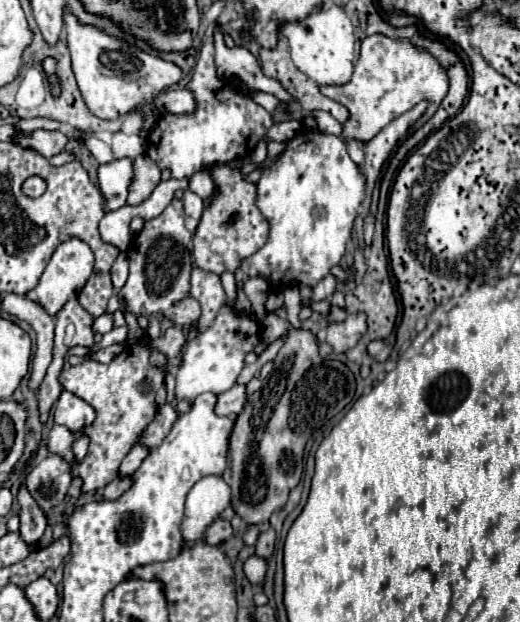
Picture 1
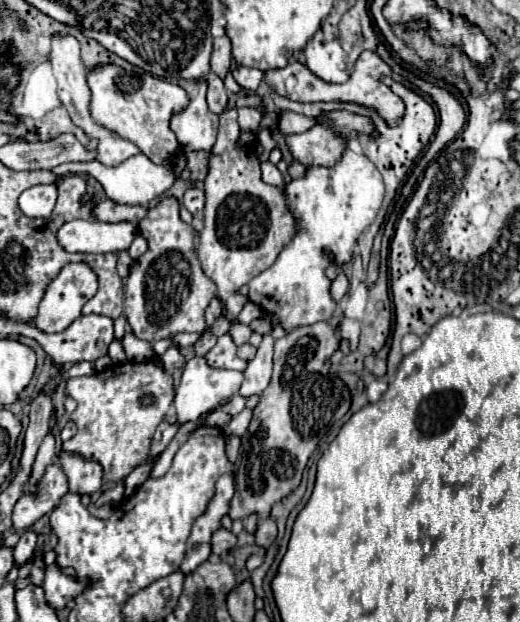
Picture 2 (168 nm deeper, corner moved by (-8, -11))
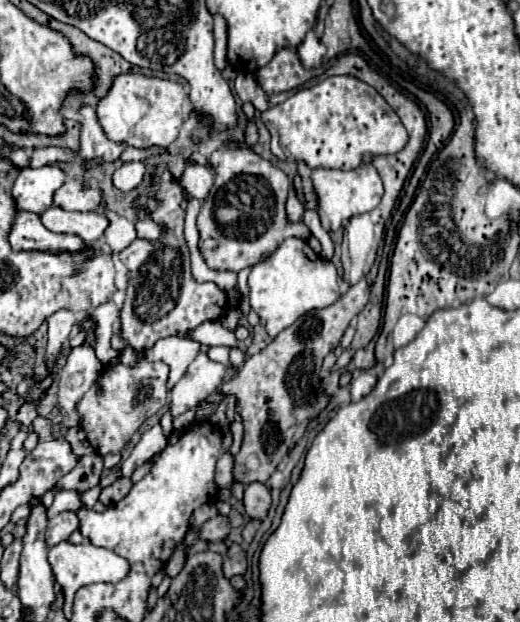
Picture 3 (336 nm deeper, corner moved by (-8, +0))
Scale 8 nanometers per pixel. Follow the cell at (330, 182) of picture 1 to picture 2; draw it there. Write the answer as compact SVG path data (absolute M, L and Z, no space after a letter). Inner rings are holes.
M345 149L333 167L309 167L303 179L289 181L283 195L297 231L283 247L277 261L249 281L249 299L265 313L277 315L281 327L293 329L331 319L335 301L329 295L331 281L327 279L325 269L329 265L341 267L351 261L357 237L373 223L381 207L383 179L363 153ZM327 253L333 253L333 259L329 259Z

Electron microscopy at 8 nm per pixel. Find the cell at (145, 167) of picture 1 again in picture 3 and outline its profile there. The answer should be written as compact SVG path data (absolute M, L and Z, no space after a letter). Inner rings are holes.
M67 180L53 194L53 206L59 206L63 210L79 210L79 212L99 210L101 200L103 200L101 192L93 186L85 188L83 180Z

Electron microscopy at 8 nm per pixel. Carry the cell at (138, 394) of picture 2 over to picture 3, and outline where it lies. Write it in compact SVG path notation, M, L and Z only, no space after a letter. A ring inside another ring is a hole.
M141 360L139 368L127 368L123 364L117 364L101 374L97 384L93 384L93 388L83 396L77 406L77 412L81 416L81 428L97 454L105 456L111 452L121 452L129 444L133 434L139 430L139 426L165 404L167 376L167 364L147 364L145 360ZM97 390L101 390L101 394L97 394Z

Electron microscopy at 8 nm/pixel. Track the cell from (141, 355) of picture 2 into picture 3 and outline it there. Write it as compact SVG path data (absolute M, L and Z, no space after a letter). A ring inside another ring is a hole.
M219 320L201 324L201 328L193 330L189 334L189 338L197 340L197 342L201 342L205 346L235 346L235 344L239 344L235 334L231 330L227 330Z

